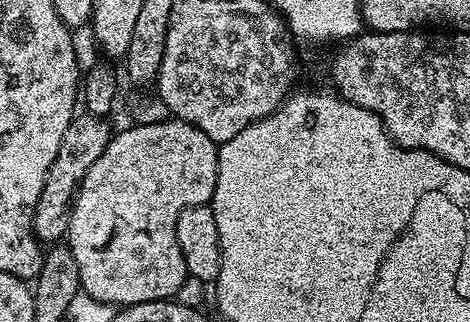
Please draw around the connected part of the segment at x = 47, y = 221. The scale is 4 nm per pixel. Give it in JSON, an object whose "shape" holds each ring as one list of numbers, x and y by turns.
{"shape":[[84,113,72,118,69,128,65,128,65,136,61,136,61,148,57,148,57,160,53,160,49,176,45,176,45,188,41,188,41,196,35,205,33,233,40,243,55,244,66,235,67,219,75,192,83,183,85,172,89,172,97,156,105,152,107,143,113,137,113,130,110,130,107,124,104,119,97,118,94,114]]}

